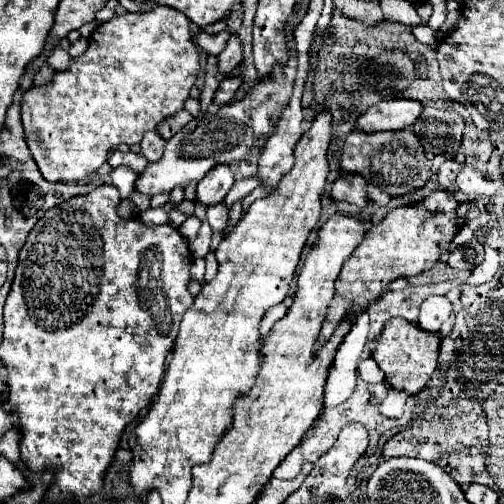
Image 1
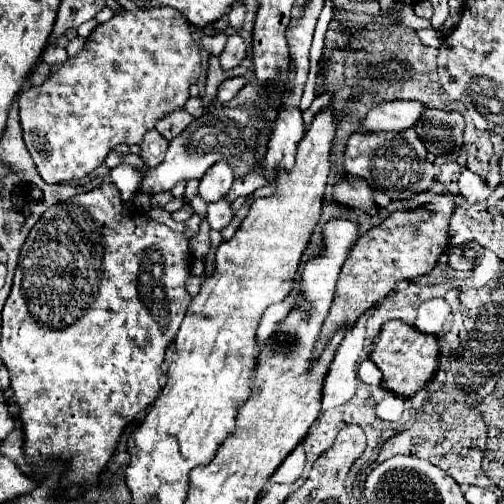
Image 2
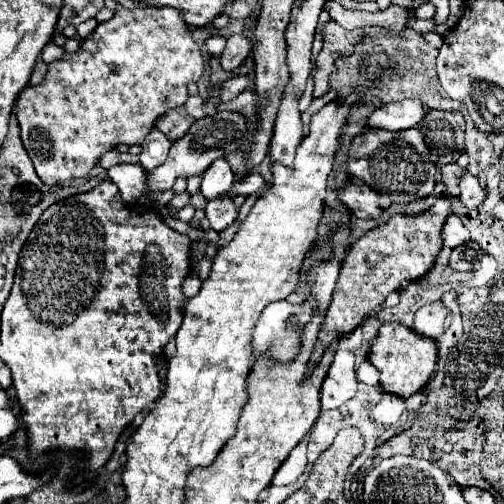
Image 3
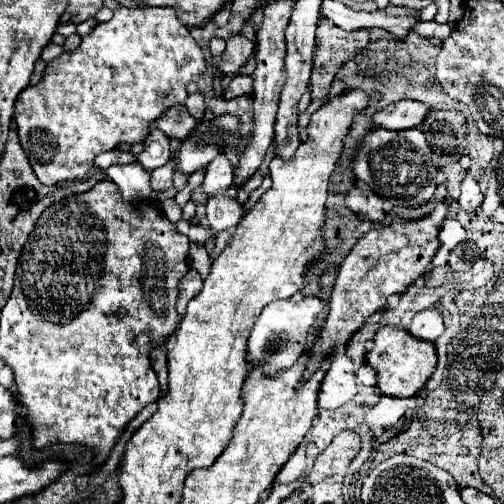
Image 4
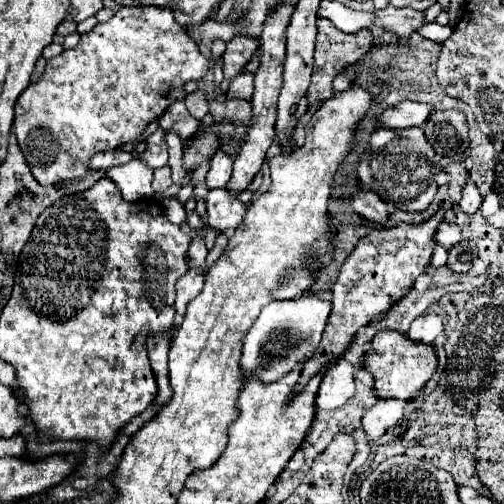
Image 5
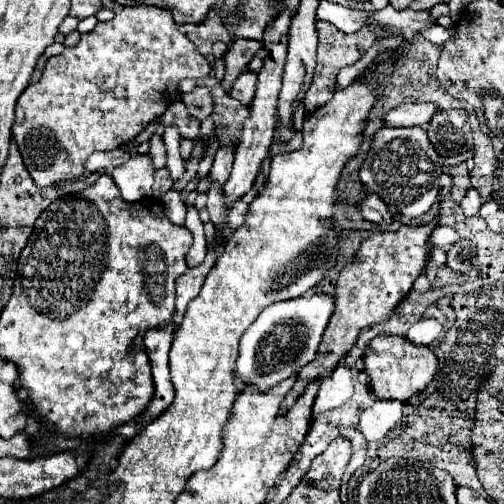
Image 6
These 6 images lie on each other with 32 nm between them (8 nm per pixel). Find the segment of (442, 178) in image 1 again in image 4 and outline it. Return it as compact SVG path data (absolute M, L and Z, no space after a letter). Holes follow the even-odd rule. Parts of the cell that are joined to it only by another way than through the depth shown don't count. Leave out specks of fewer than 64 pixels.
M454 162L454 164L444 166L442 172L446 174L446 182L444 182L444 184L446 184L446 188L448 188L448 196L450 196L452 200L458 200L458 198L460 198L460 182L464 180L466 170L464 170L458 162Z

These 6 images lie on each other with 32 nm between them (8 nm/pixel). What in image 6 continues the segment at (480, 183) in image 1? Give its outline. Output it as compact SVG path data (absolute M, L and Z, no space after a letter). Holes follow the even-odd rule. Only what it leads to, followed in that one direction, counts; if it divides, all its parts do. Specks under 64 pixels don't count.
M468 188L464 200L460 202L462 212L464 212L466 216L474 216L474 214L480 210L480 206L482 206L482 198L480 198L480 194L476 192L476 188Z

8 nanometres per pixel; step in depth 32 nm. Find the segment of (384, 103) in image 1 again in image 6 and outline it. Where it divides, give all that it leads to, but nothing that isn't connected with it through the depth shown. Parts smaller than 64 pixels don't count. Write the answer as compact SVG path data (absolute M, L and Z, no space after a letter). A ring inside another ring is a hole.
M404 102L394 110L388 110L384 116L386 126L402 128L402 126L424 126L432 114L436 112L434 104L412 104Z

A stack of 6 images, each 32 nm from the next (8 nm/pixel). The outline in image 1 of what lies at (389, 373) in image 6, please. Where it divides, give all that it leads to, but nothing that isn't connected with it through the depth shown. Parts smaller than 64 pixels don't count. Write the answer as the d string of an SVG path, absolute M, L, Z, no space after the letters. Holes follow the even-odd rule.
M392 318L386 322L372 352L372 358L386 374L390 386L406 390L408 394L418 394L428 386L434 370L438 368L438 350L440 350L440 336L436 332L422 330L418 324L412 324L404 318Z

